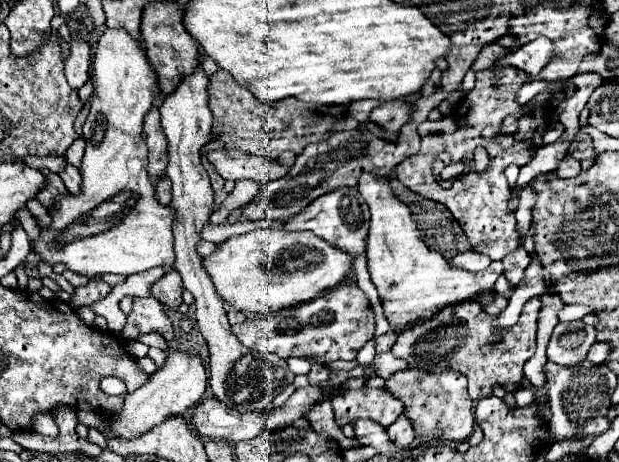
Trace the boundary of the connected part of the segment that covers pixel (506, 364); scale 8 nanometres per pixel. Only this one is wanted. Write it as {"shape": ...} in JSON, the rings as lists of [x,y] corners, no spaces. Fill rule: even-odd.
{"shape":[[[538,296],[531,297],[519,315],[519,323],[507,331],[497,329],[493,325],[497,317],[489,317],[485,321],[473,321],[473,323],[449,323],[427,333],[421,333],[421,325],[415,325],[407,329],[407,333],[401,333],[397,337],[395,345],[391,347],[391,355],[405,359],[409,369],[423,369],[427,373],[455,369],[457,373],[463,373],[469,379],[471,399],[483,399],[491,395],[495,385],[511,383],[519,387],[523,381],[523,365],[535,353],[535,331],[537,331],[541,304]],[[495,333],[501,335],[501,341],[489,343],[489,337]]]}

